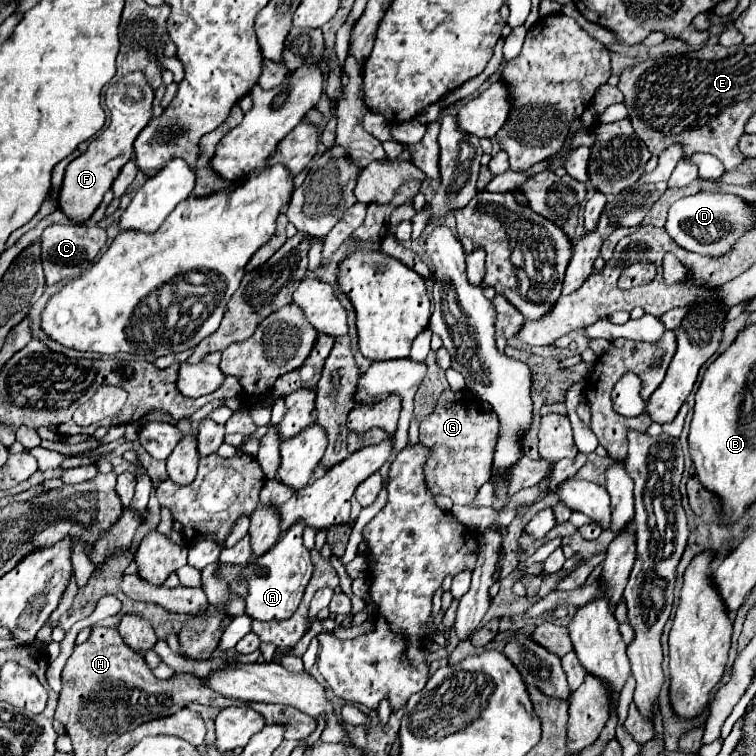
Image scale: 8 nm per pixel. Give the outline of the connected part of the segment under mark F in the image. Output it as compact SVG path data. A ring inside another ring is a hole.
M141 71L129 73L117 83L109 85L105 93L105 105L111 111L111 125L89 143L87 151L73 159L65 169L63 187L59 193L59 207L63 213L67 213L75 223L81 223L93 215L93 211L99 207L105 191L111 187L115 177L119 175L121 167L133 157L133 143L141 129L151 121L153 117L153 97L155 91L147 83L145 75Z

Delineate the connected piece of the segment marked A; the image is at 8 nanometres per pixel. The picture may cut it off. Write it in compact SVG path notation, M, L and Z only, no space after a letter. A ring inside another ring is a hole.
M303 521L293 523L267 553L255 557L253 561L249 561L245 565L219 563L219 569L215 573L217 579L221 579L225 583L245 581L249 585L249 593L247 593L247 615L249 617L261 619L261 621L287 619L299 607L299 603L303 599L303 591L313 573L313 563L311 563L309 551L303 547L303 541L301 541L303 529L305 529Z

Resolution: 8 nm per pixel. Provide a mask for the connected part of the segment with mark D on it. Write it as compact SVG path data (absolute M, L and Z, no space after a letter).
M695 193L681 197L669 207L665 231L681 247L701 253L701 255L723 255L733 245L733 239L739 239L745 229L753 223L749 205L731 193Z

